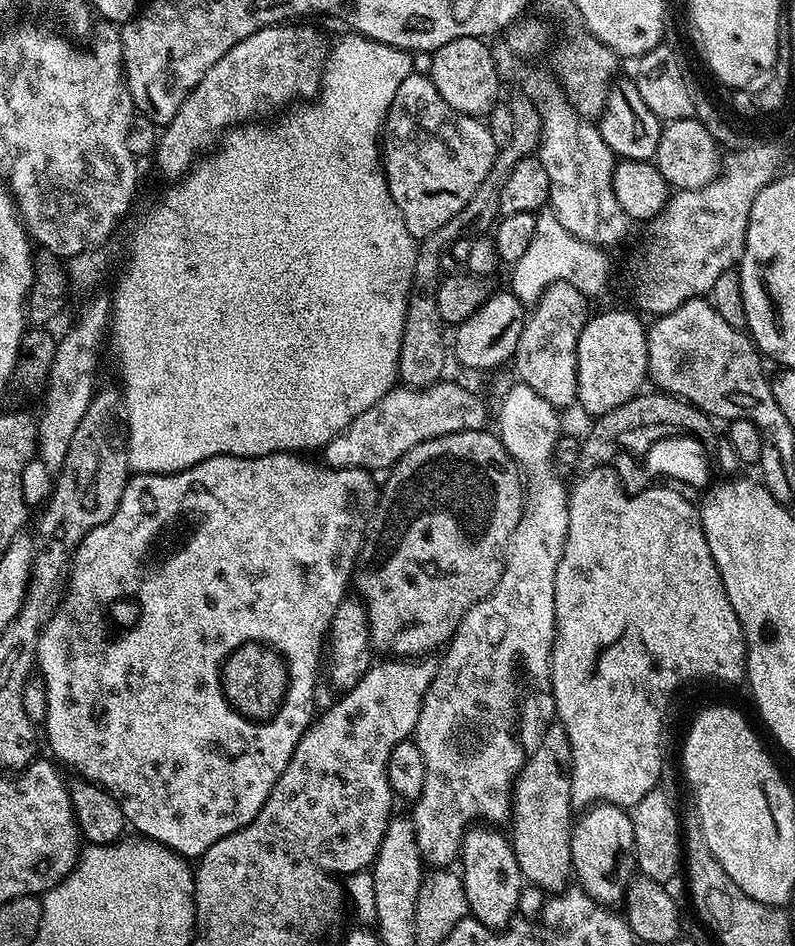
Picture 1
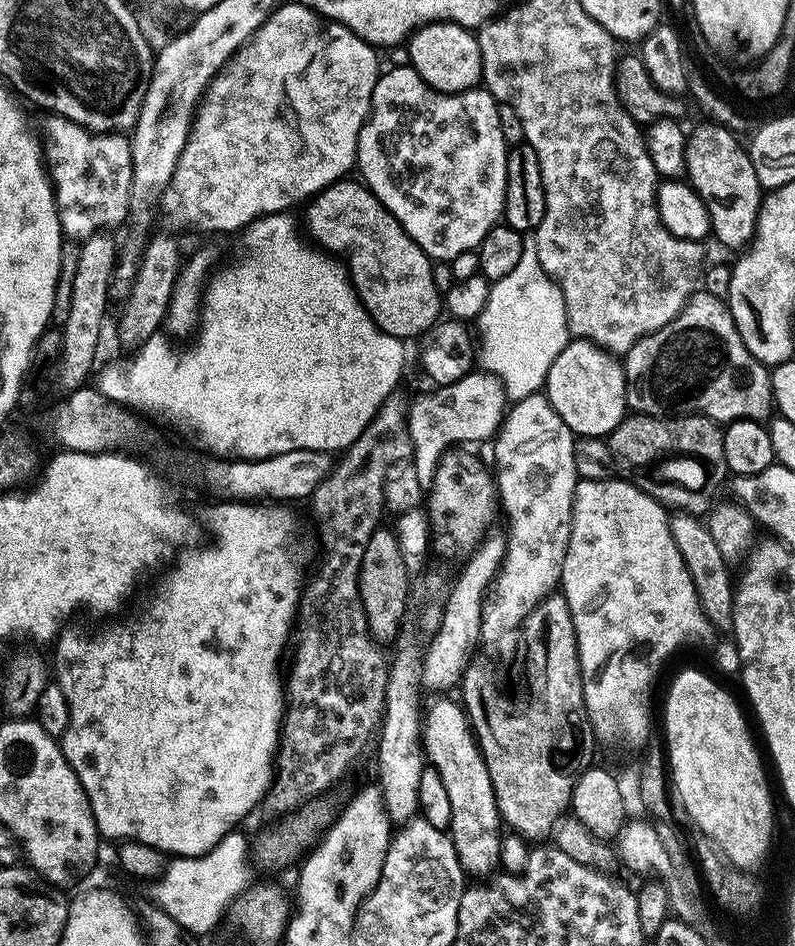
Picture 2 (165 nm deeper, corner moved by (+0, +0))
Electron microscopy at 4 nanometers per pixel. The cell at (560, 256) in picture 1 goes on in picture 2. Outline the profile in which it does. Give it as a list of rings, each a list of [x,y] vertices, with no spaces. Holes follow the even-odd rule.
[[[525,247],[522,258],[518,258],[518,266],[514,266],[514,270],[506,274],[506,278],[492,284],[486,306],[478,317],[479,324],[478,360],[479,363],[480,360],[484,363],[481,364],[483,371],[494,373],[503,382],[504,395],[509,401],[515,402],[537,395],[545,387],[554,358],[558,358],[558,354],[562,354],[562,350],[567,346],[570,333],[560,285],[542,270],[535,247]]]

